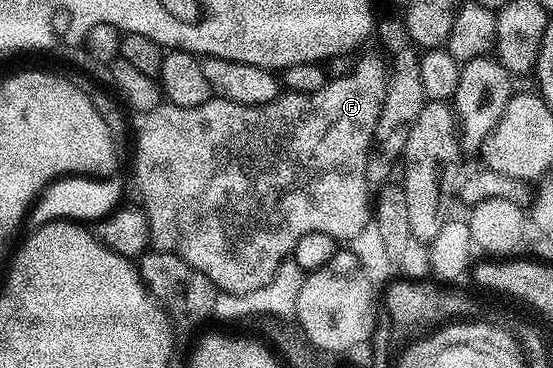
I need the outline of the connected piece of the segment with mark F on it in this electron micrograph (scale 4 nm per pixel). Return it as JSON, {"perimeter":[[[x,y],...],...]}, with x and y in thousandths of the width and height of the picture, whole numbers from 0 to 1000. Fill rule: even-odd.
{"perimeter":[[[687,155],[684,158],[647,166],[635,198],[590,220],[588,234],[577,239],[577,250],[515,250],[481,288],[441,288],[409,266],[382,261],[353,293],[293,283],[282,288],[271,310],[260,313],[253,323],[255,345],[248,353],[248,421],[241,429],[241,484],[248,492],[250,522],[255,524],[253,557],[269,598],[269,655],[275,677],[324,696],[324,707],[338,707],[338,717],[367,739],[367,750],[374,750],[374,761],[382,761],[382,772],[391,777],[394,791],[439,804],[447,793],[461,793],[461,783],[476,783],[476,772],[483,772],[483,761],[497,750],[505,717],[528,693],[533,663],[541,663],[541,652],[546,641],[555,641],[555,630],[591,630],[591,641],[611,652],[649,644],[658,630],[660,611],[667,614],[671,603],[671,497],[664,478],[664,424],[675,394],[678,337],[685,326],[696,258],[700,179]]]}

